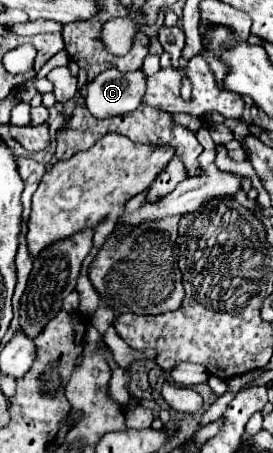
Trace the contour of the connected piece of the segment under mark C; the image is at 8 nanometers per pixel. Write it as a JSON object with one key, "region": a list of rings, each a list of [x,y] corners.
{"region":[[[108,69],[88,83],[88,111],[100,119],[126,115],[142,105],[142,93],[146,93],[146,75],[140,69],[132,73]]]}

